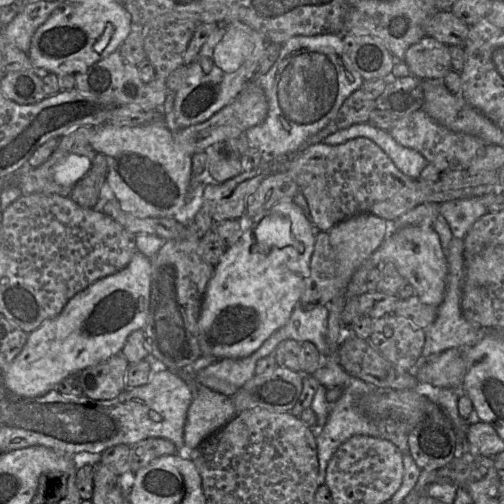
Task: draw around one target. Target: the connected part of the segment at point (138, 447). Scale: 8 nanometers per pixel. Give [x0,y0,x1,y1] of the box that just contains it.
[129,438,178,473]

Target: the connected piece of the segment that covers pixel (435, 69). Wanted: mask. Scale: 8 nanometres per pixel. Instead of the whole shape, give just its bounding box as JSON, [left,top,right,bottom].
[403,36,452,80]

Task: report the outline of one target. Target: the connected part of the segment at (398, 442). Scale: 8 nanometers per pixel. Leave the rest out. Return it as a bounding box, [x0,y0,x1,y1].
[316,386,408,485]

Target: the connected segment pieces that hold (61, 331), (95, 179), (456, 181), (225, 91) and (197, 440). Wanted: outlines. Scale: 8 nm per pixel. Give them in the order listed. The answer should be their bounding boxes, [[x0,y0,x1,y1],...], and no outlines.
[[2,251,152,397],[71,153,107,208],[280,137,498,232],[165,21,267,129],[184,385,237,451]]

